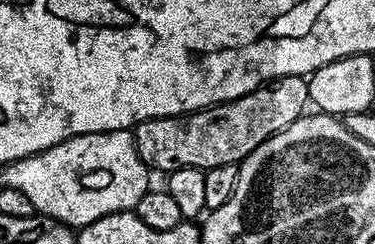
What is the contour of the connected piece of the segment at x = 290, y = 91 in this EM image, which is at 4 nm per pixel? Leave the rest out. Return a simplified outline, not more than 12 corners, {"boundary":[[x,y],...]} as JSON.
{"boundary":[[306,77],[132,130],[147,170],[238,165],[307,112]]}

